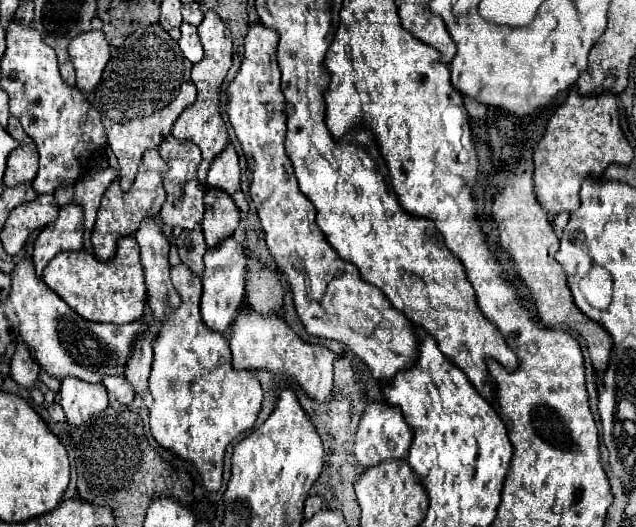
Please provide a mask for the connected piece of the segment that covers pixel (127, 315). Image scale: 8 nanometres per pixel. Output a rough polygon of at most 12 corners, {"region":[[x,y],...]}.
{"region":[[140,246],[56,254],[42,280],[90,322],[144,312]]}

